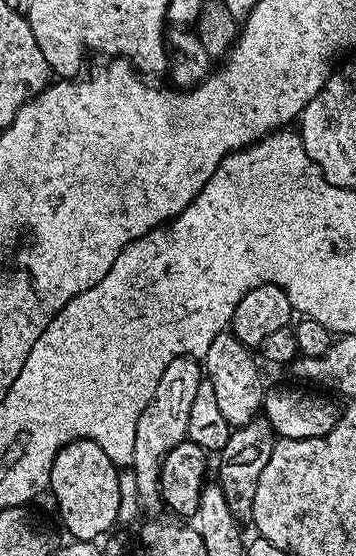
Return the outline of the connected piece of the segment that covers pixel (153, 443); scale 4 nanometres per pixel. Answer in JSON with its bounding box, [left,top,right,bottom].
[130,355,202,512]

